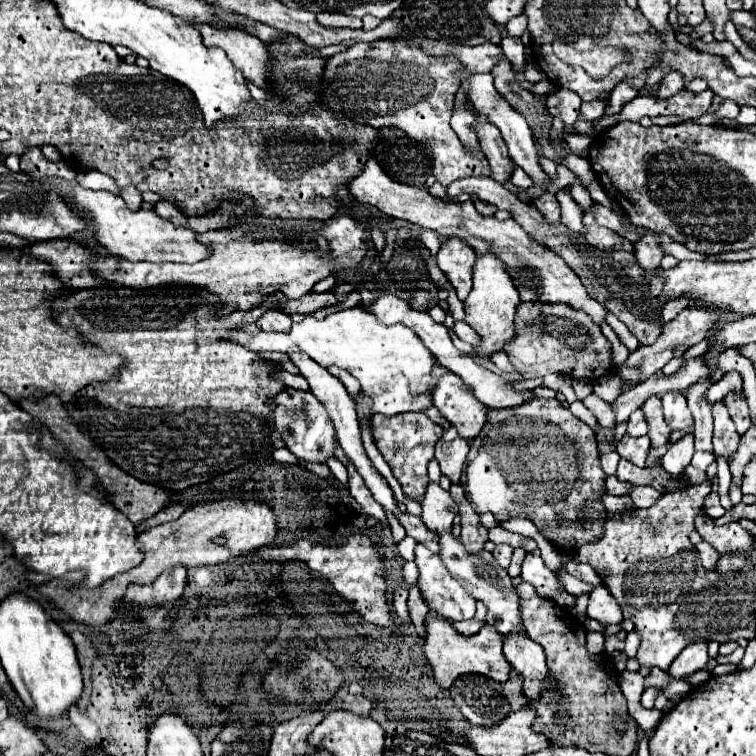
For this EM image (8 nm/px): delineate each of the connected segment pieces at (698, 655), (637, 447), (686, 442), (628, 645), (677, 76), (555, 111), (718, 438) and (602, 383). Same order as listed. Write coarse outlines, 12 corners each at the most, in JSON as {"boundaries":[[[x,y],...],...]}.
{"boundaries":[[[707,641],[691,643],[671,663],[669,675],[685,679],[707,667]],[[623,435],[617,453],[635,465],[645,465],[649,437]],[[693,433],[663,455],[665,471],[679,475],[691,463]],[[635,629],[627,634],[624,653],[635,657],[640,635]],[[681,73],[663,77],[659,99],[669,99],[683,89]],[[571,89],[547,95],[547,109],[575,123],[581,97]],[[723,401],[713,405],[715,457],[731,461],[741,435]],[[619,375],[593,383],[593,393],[611,403],[621,393]]]}

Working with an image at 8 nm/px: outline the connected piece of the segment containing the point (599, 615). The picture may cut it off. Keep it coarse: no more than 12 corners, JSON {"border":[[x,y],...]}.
{"border":[[607,587],[591,591],[587,617],[621,623],[621,609]]}

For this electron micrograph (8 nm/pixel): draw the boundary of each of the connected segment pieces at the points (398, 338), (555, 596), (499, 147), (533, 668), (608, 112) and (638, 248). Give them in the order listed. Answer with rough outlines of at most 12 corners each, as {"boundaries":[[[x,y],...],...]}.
{"boundaries":[[[363,307],[289,333],[231,329],[255,353],[297,347],[347,369],[373,413],[431,405],[433,355],[403,325]],[[539,551],[527,553],[521,577],[537,595],[561,607],[575,605]],[[475,111],[475,133],[491,179],[505,183],[513,171],[505,141]],[[525,631],[503,639],[503,655],[523,675],[523,695],[539,697],[545,651]],[[625,83],[611,91],[603,117],[621,111],[627,101],[635,99],[637,91]],[[657,235],[633,243],[633,255],[643,269],[659,267],[663,251]]]}

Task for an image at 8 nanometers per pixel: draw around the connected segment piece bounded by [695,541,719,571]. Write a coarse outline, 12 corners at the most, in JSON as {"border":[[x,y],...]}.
{"border":[[699,543],[697,553],[705,569],[717,567],[719,555],[709,543]]}

